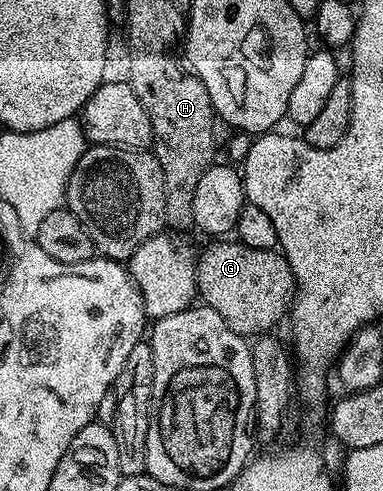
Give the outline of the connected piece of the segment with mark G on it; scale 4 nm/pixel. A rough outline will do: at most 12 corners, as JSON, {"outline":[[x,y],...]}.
{"outline":[[219,238],[198,253],[197,296],[244,338],[288,315],[279,250]]}

